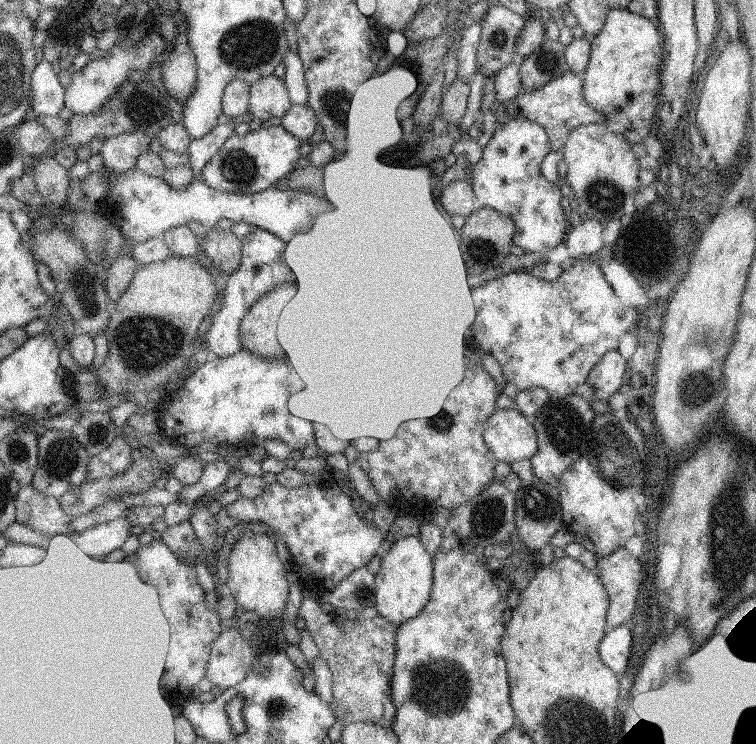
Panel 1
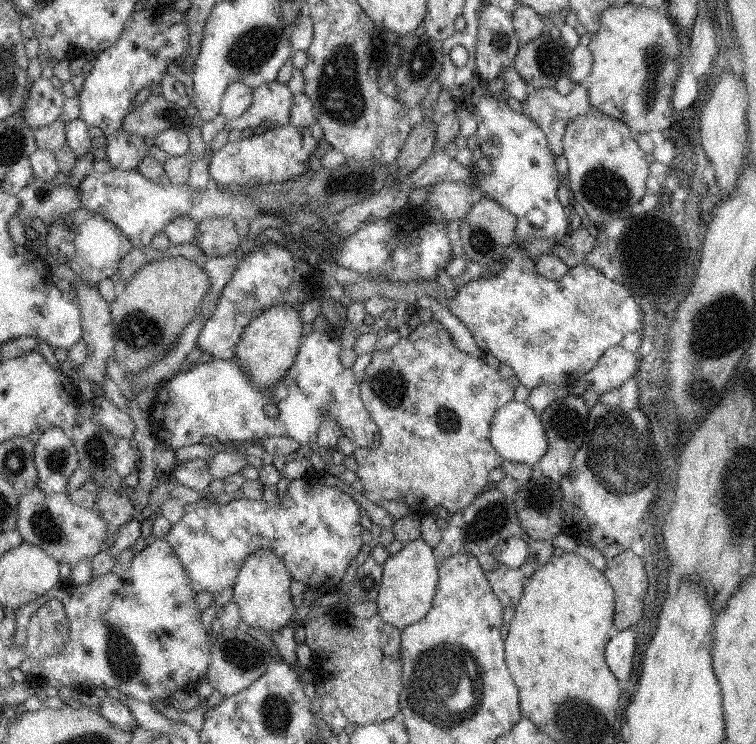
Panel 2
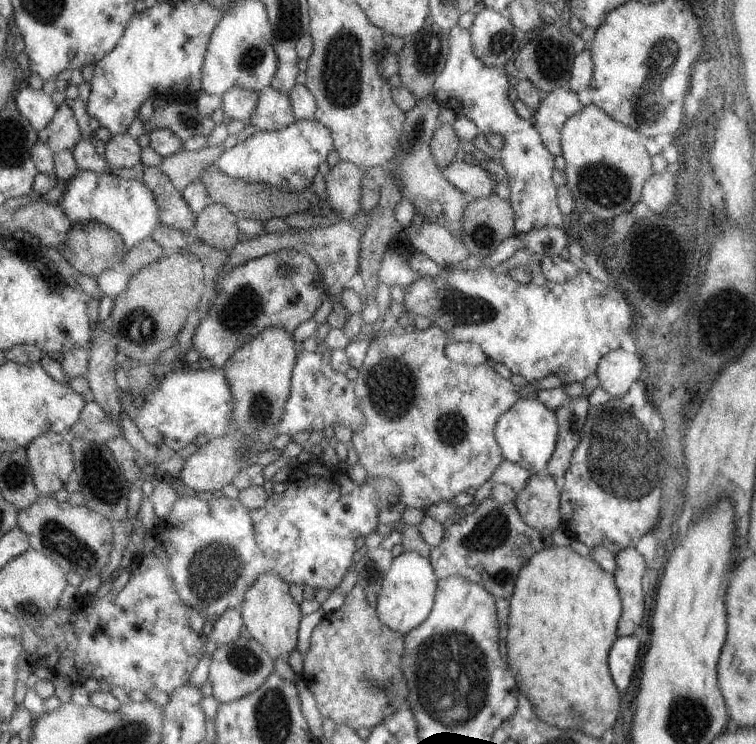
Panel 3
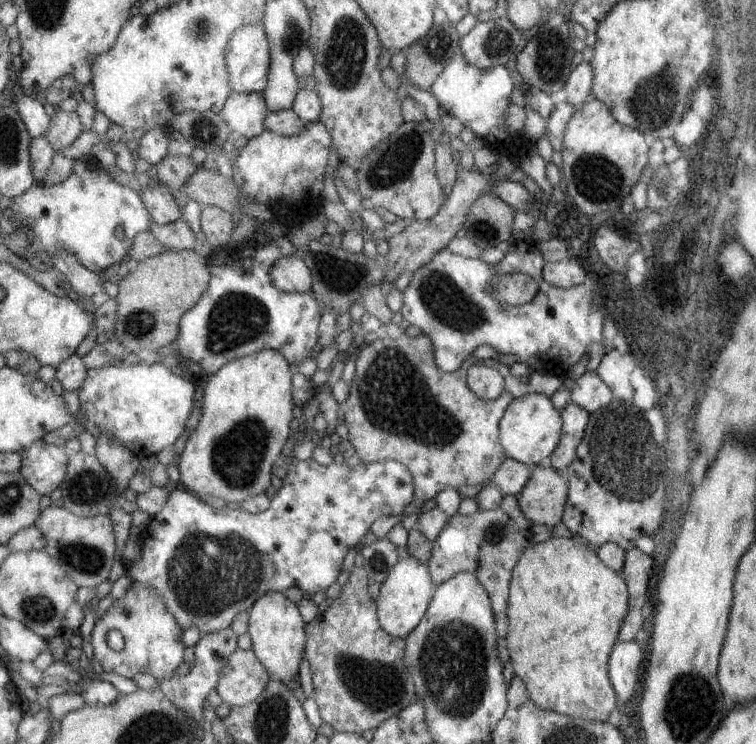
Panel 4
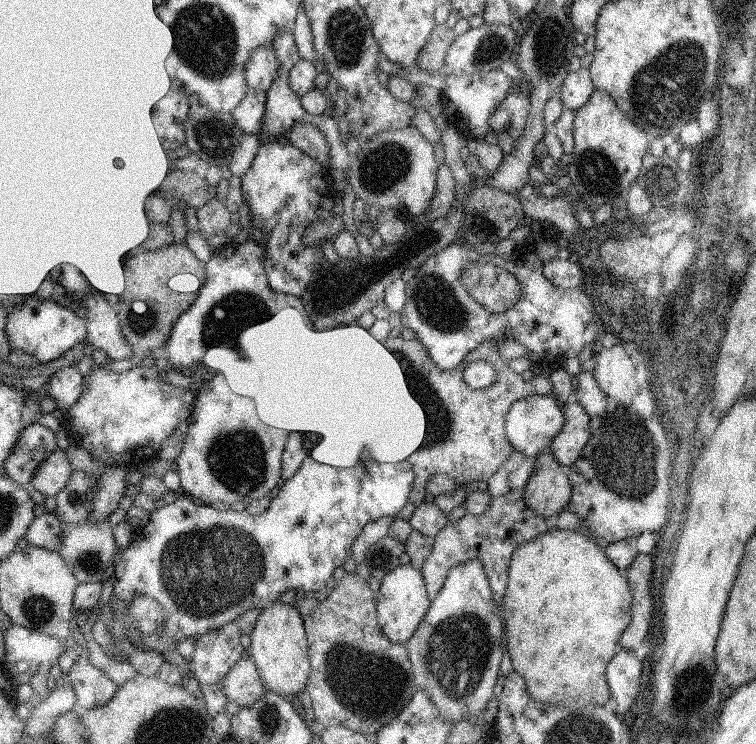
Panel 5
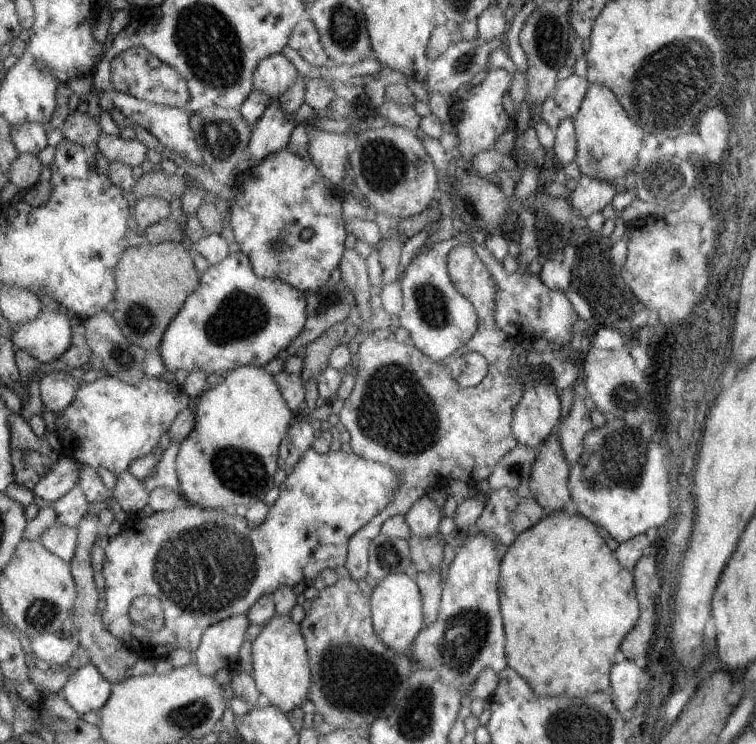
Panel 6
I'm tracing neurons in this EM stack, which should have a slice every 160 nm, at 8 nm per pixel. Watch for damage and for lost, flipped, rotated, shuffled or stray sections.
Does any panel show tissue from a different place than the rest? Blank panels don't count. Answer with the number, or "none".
none

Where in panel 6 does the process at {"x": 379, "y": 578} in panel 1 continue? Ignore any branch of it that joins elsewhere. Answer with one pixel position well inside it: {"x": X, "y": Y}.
{"x": 397, "y": 609}

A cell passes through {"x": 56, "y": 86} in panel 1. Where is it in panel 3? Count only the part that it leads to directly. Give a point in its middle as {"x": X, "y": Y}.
{"x": 38, "y": 106}

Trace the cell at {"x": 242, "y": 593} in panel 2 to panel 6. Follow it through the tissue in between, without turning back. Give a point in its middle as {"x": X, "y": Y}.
{"x": 282, "y": 661}

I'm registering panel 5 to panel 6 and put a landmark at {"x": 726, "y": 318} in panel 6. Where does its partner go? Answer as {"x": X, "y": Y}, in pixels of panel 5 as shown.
{"x": 726, "y": 318}

